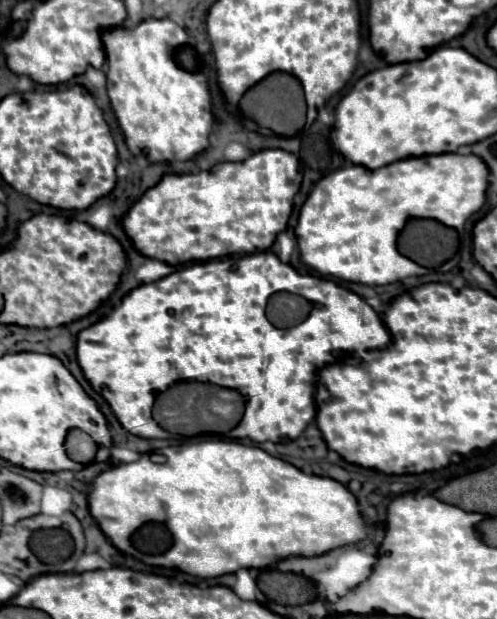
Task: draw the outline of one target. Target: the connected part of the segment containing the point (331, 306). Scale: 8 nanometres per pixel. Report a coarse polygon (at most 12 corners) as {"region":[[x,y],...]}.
{"region":[[274,252],[190,264],[78,334],[128,432],[156,392],[246,398],[290,442],[316,372],[392,344],[380,314]]}

